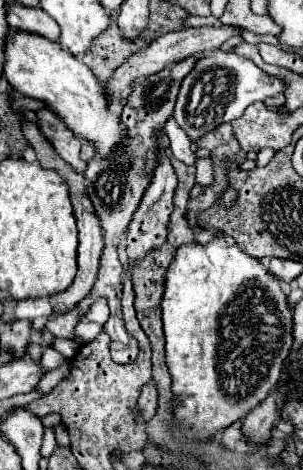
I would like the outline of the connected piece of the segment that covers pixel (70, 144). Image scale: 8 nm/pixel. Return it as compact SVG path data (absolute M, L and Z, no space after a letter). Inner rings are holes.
M37 110L37 126L41 130L41 134L51 140L55 152L69 162L69 166L73 166L73 170L83 172L85 170L85 162L81 162L79 158L79 150L81 150L81 140L77 140L73 136L73 132L51 112L51 110Z

